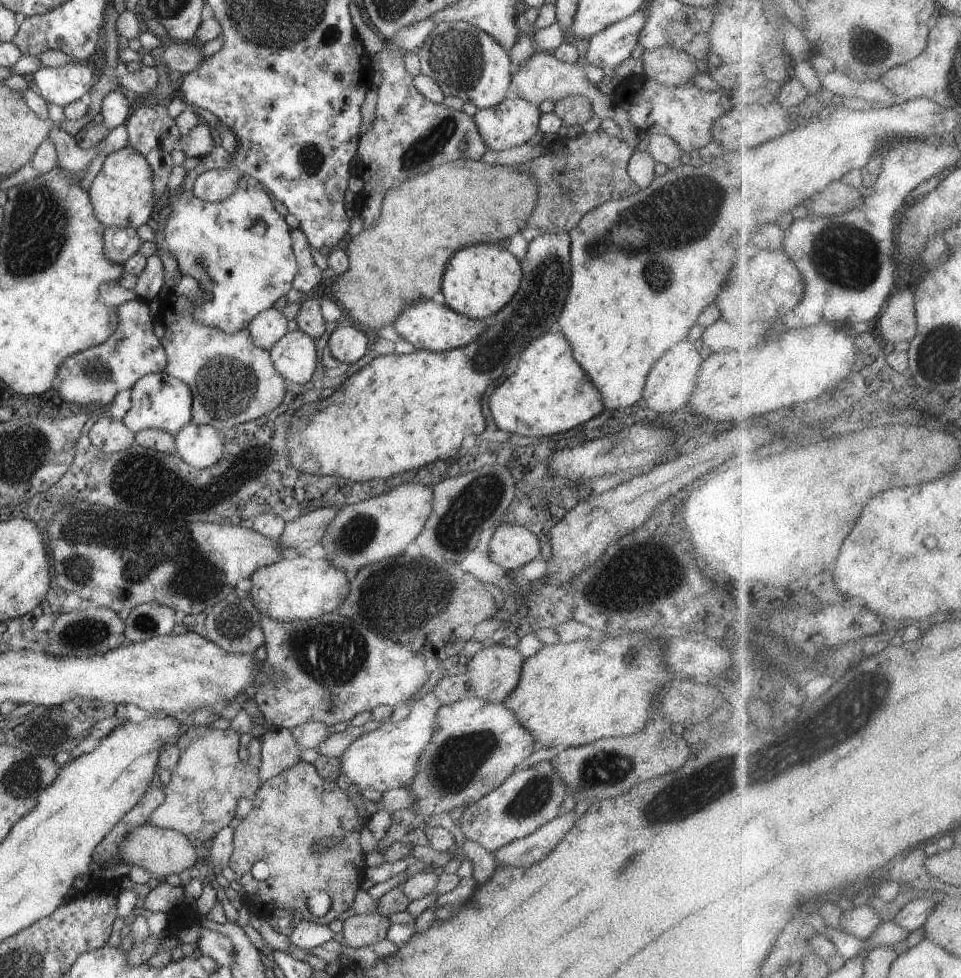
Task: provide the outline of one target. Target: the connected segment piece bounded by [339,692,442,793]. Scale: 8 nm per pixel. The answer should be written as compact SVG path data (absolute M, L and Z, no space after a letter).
M433 692L419 694L411 701L409 715L400 722L390 721L376 730L361 734L339 756L346 782L360 790L386 792L409 784L416 772L416 761L437 728L437 712L442 706Z

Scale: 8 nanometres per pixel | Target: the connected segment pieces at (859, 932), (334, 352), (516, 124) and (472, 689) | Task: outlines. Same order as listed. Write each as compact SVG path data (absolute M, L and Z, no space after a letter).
M866 903L851 911L843 911L841 926L846 933L856 935L865 940L874 934L875 930L883 923L882 915L874 910L872 905Z
M353 324L340 325L328 339L331 356L339 363L360 360L370 346L370 336Z
M504 99L492 108L478 109L473 117L487 148L503 151L525 143L538 133L541 112L526 99Z
M506 645L477 647L477 653L466 665L470 696L491 700L493 703L503 703L504 699L516 688L524 661L525 658L515 647L506 647Z

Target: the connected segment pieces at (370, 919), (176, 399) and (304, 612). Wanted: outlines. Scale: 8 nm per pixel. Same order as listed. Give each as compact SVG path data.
M376 911L355 913L343 920L343 945L352 948L373 946L378 941L386 939L386 932L390 928L391 920Z
M164 371L140 378L131 388L131 407L122 422L134 434L142 429L162 429L176 436L179 430L192 422L192 391L182 380Z
M304 554L288 555L281 561L259 568L250 579L252 586L247 597L252 598L262 615L283 623L317 619L323 614L332 613L350 590L348 576L342 569L326 558L310 559Z

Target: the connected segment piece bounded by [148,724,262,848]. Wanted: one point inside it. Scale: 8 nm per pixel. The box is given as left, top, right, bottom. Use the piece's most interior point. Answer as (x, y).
(200, 798)

